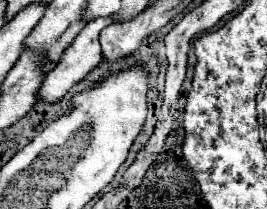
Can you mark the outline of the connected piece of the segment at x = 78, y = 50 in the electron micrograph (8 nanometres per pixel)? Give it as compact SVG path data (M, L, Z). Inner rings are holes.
M108 18L92 20L86 24L80 34L74 38L72 46L64 52L60 64L48 72L44 82L40 84L36 96L44 104L54 104L60 102L66 92L80 82L90 70L94 70L100 62L100 44L98 44L98 34L104 26L112 24Z

